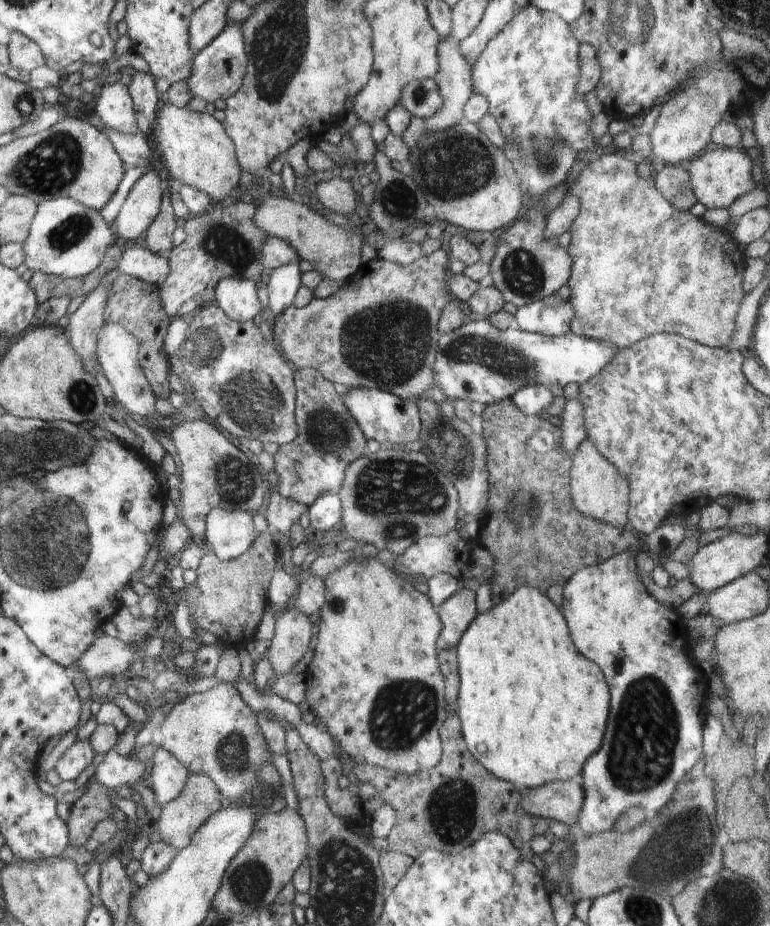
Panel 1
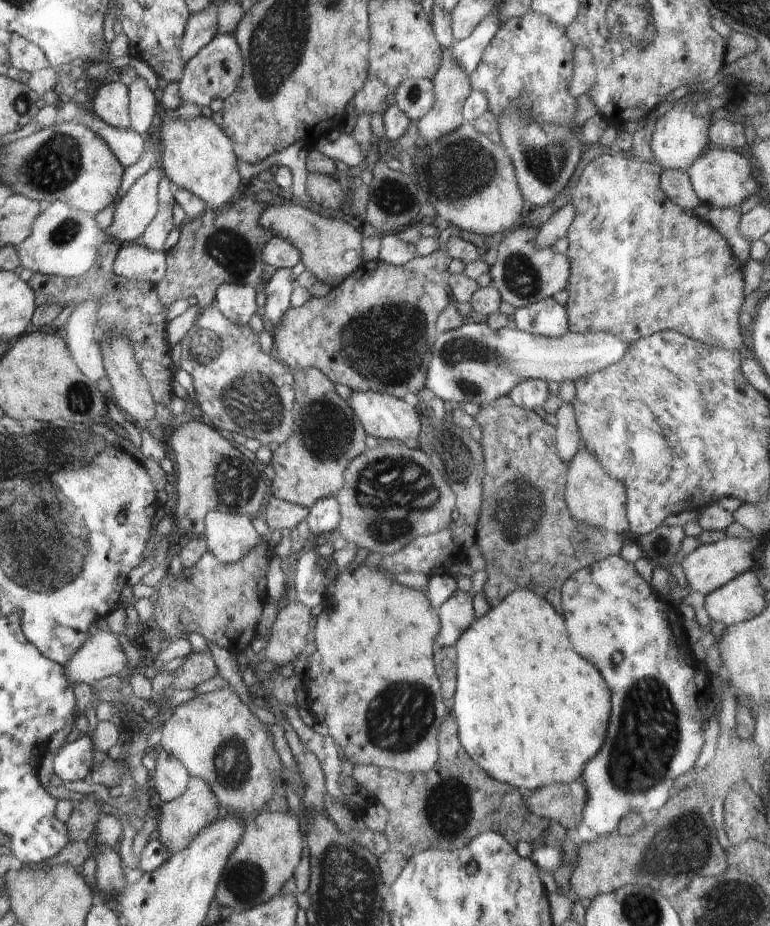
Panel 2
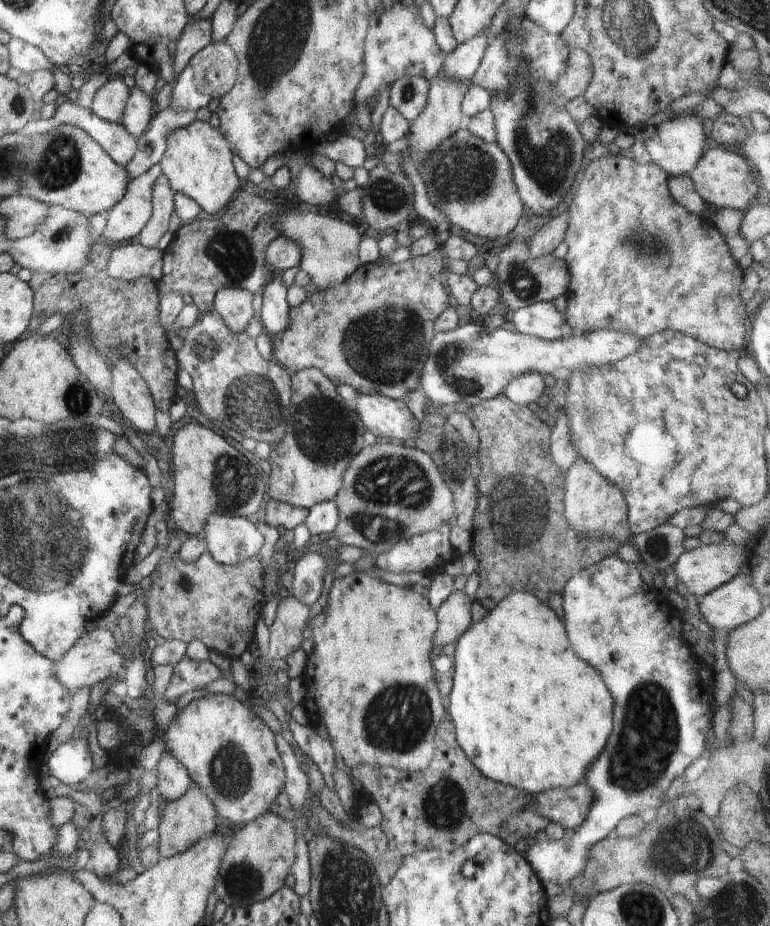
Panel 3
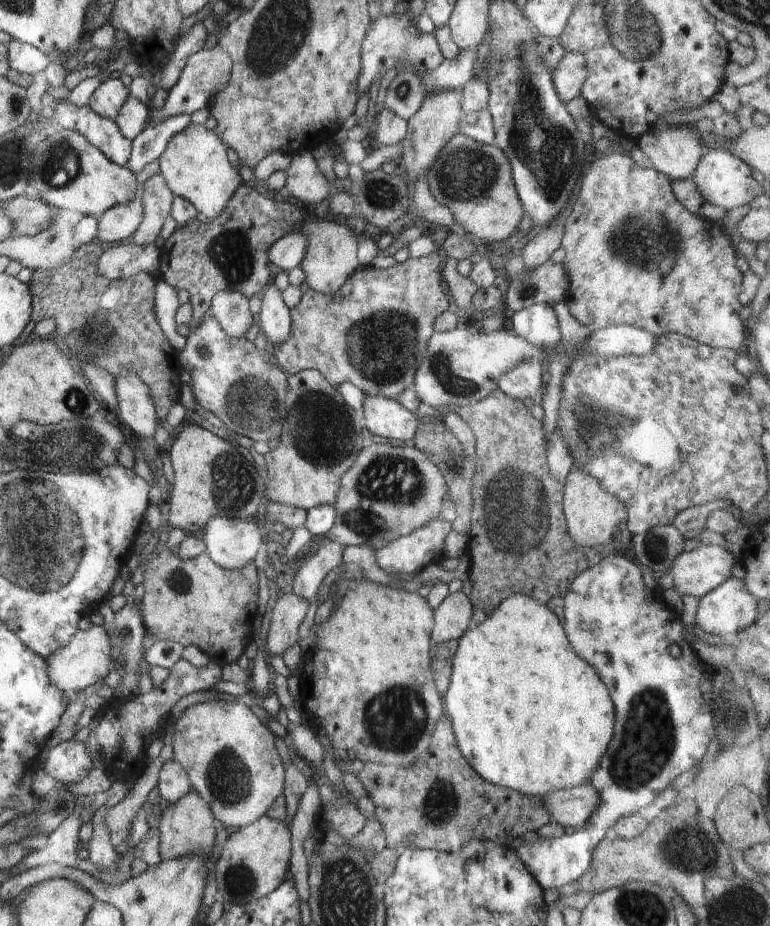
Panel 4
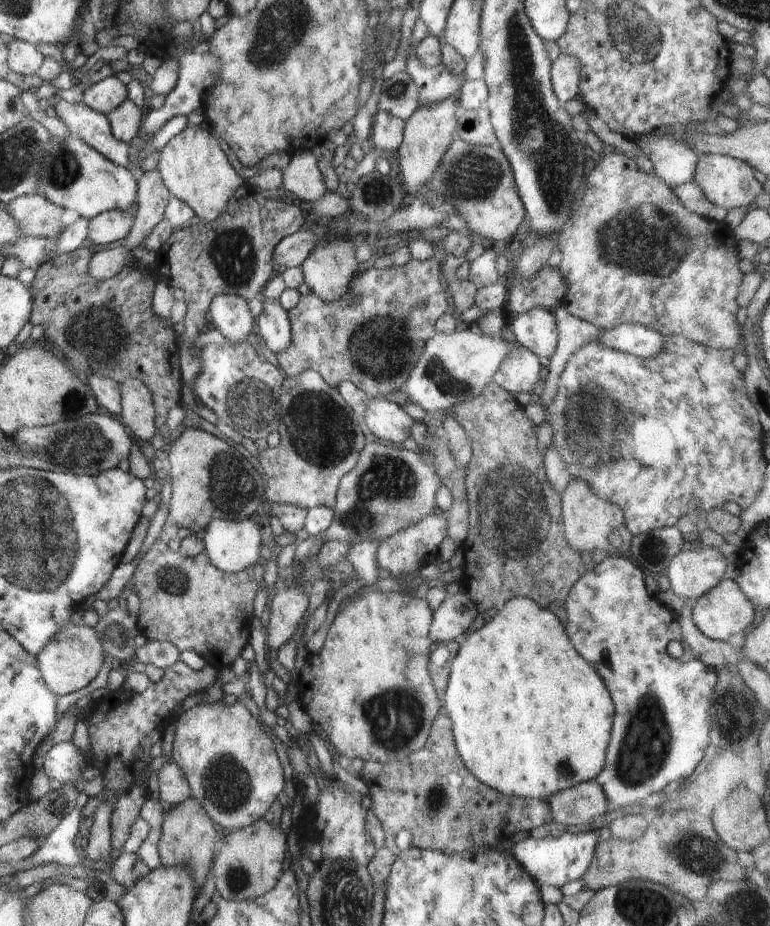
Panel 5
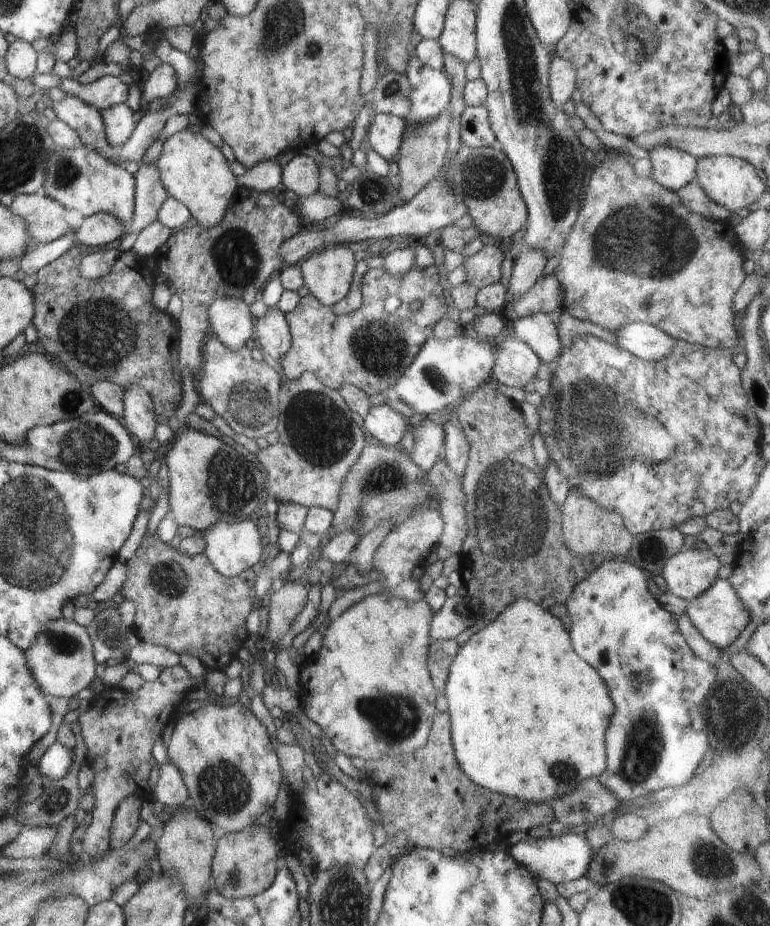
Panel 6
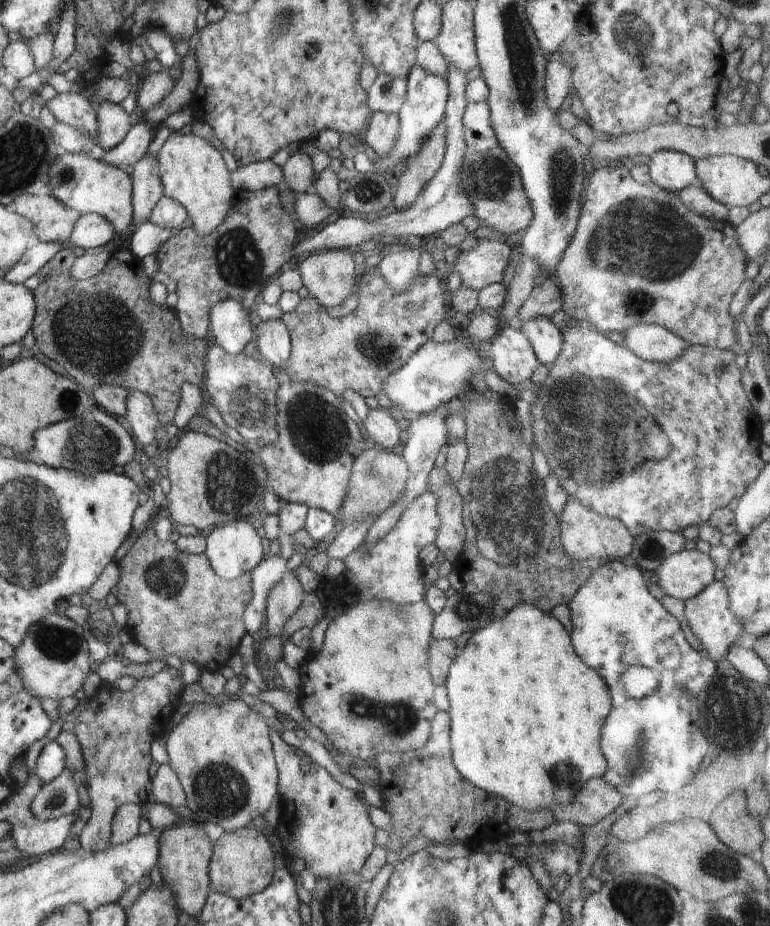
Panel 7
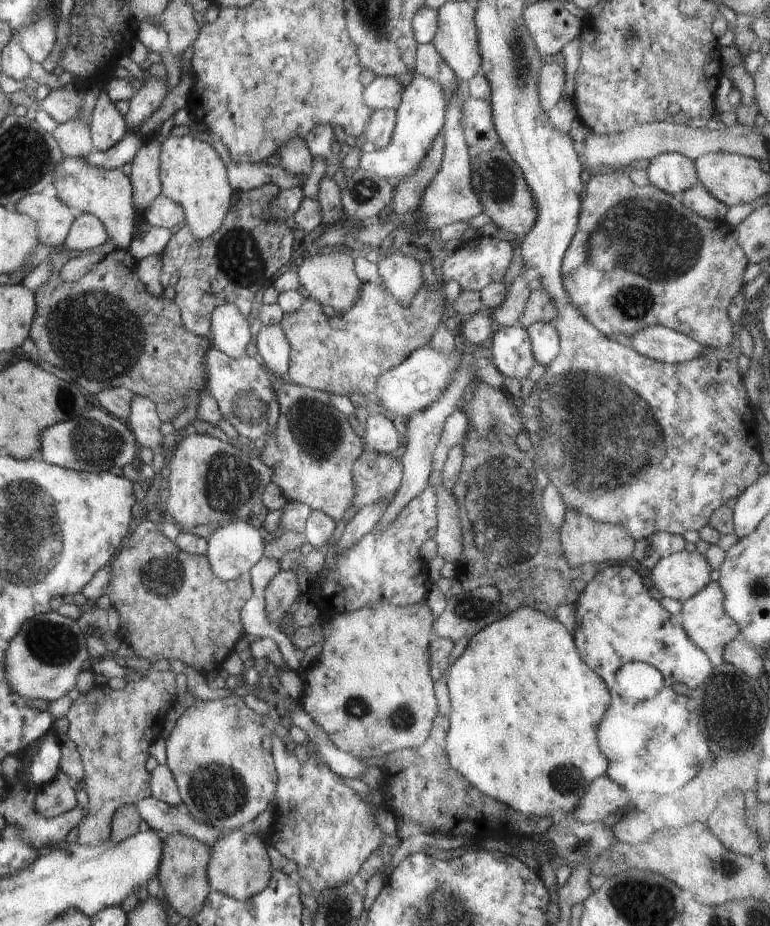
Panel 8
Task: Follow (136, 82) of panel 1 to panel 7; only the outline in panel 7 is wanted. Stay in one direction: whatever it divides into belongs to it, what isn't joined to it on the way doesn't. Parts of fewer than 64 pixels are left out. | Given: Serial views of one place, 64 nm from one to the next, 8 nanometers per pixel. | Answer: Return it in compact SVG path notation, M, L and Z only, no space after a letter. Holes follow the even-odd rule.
M102 101L95 112L97 121L97 144L110 151L114 149L130 131L131 120L120 105Z

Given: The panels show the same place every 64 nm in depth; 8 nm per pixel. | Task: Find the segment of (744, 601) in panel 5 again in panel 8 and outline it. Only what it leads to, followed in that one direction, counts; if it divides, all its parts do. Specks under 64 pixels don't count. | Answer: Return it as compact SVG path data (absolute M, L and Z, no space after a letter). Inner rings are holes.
M710 582L701 592L686 600L682 612L678 616L680 624L691 642L706 654L711 666L716 669L723 664L723 655L726 646L740 637L738 626L727 615L724 609L724 594L718 582Z

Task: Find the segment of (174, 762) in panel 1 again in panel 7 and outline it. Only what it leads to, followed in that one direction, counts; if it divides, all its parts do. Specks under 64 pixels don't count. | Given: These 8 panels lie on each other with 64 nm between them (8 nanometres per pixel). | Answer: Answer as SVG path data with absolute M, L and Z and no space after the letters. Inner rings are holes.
M170 764L160 765L151 782L154 801L170 808L185 807L185 792Z

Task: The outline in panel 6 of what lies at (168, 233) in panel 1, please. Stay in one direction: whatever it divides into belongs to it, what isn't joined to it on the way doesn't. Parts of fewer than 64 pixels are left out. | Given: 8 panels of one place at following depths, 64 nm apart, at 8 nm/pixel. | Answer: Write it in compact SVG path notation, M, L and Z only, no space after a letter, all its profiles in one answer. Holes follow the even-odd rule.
M142 164L135 176L135 218L132 218L126 232L117 241L115 247L122 253L132 250L138 240L138 234L149 224L158 221L158 210L162 201L168 198L159 170L156 165Z

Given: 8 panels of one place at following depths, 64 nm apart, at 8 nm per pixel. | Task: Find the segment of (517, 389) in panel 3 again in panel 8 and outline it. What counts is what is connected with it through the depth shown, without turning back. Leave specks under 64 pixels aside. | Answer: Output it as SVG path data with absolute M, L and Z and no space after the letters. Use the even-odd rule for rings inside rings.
M520 324L496 327L489 344L490 360L504 376L520 381L536 364L528 332Z

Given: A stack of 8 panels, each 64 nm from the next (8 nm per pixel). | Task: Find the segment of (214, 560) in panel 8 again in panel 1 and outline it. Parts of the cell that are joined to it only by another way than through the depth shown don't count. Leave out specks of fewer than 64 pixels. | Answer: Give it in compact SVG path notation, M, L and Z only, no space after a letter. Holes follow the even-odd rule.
M213 508L206 517L206 526L202 541L222 561L234 560L242 556L252 546L258 531L252 522L252 513L244 510L224 510L224 508Z

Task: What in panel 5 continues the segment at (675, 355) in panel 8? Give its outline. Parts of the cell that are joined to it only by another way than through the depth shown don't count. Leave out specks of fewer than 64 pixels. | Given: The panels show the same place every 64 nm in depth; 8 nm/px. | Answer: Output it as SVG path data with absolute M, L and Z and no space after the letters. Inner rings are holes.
M620 323L606 329L598 342L610 350L633 354L638 358L654 358L664 350L666 338L640 324Z

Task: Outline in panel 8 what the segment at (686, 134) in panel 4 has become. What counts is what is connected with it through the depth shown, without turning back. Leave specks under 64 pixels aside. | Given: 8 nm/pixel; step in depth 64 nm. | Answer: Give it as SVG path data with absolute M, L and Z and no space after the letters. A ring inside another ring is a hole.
M663 153L647 167L650 183L662 192L679 197L698 183L695 165L679 153Z

